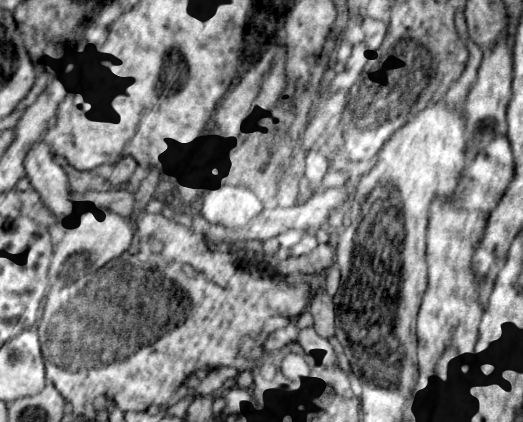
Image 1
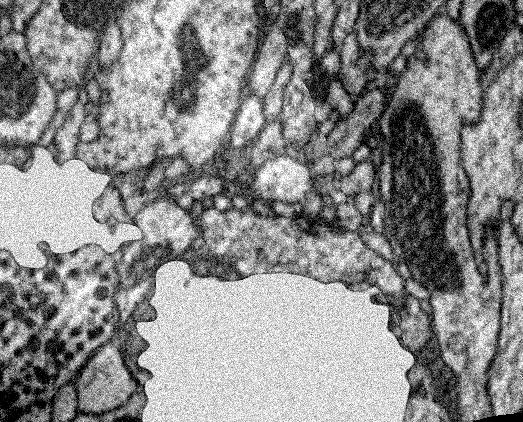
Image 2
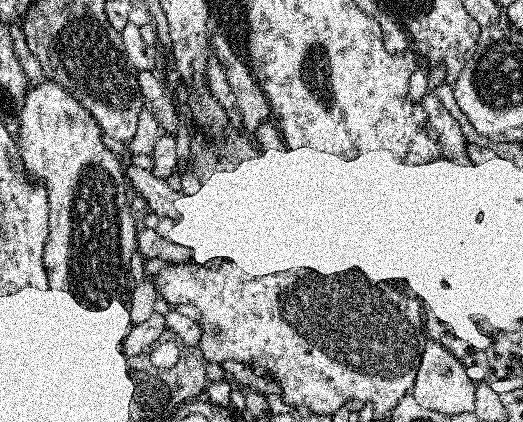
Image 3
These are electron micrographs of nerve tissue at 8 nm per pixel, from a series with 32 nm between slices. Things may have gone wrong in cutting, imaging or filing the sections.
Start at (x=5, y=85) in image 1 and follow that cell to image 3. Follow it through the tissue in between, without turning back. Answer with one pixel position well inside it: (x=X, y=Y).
(x=505, y=60)

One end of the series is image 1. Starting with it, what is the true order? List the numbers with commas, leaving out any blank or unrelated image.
1, 3, 2

